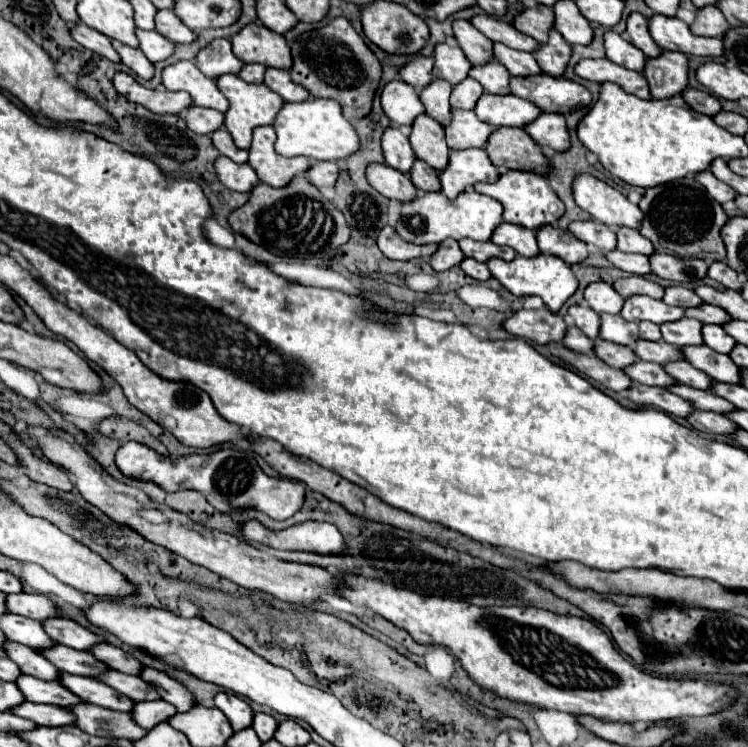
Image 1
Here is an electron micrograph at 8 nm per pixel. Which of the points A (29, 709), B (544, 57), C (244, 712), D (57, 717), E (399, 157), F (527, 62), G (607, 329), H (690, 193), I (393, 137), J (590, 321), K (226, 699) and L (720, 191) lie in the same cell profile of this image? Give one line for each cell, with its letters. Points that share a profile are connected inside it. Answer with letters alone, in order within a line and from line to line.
A D
B
C K
E I
F
G
H
J
L

